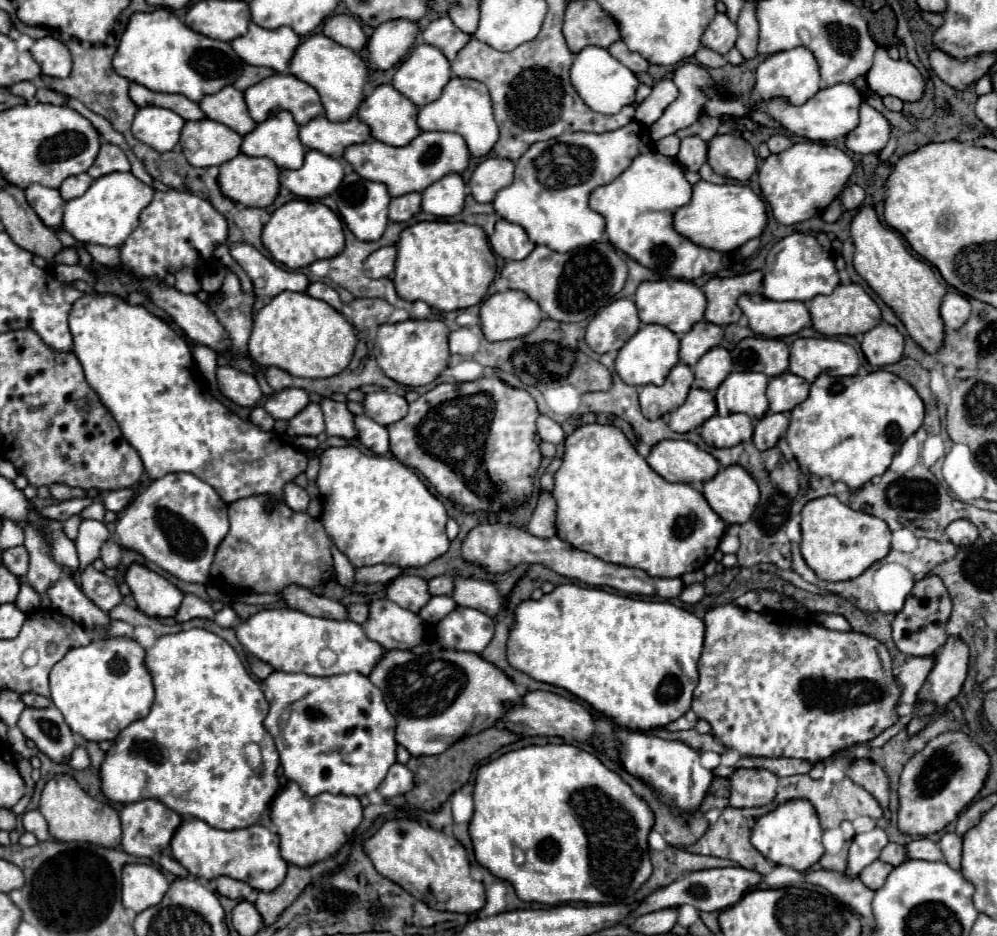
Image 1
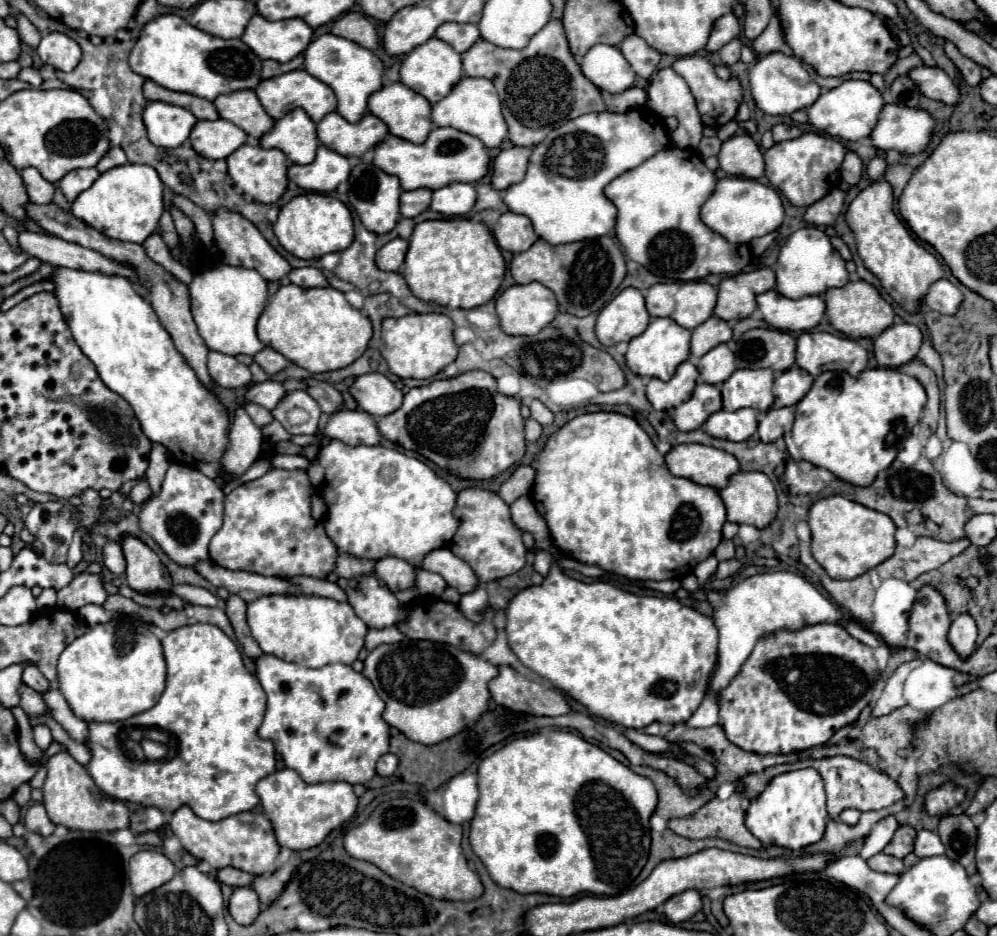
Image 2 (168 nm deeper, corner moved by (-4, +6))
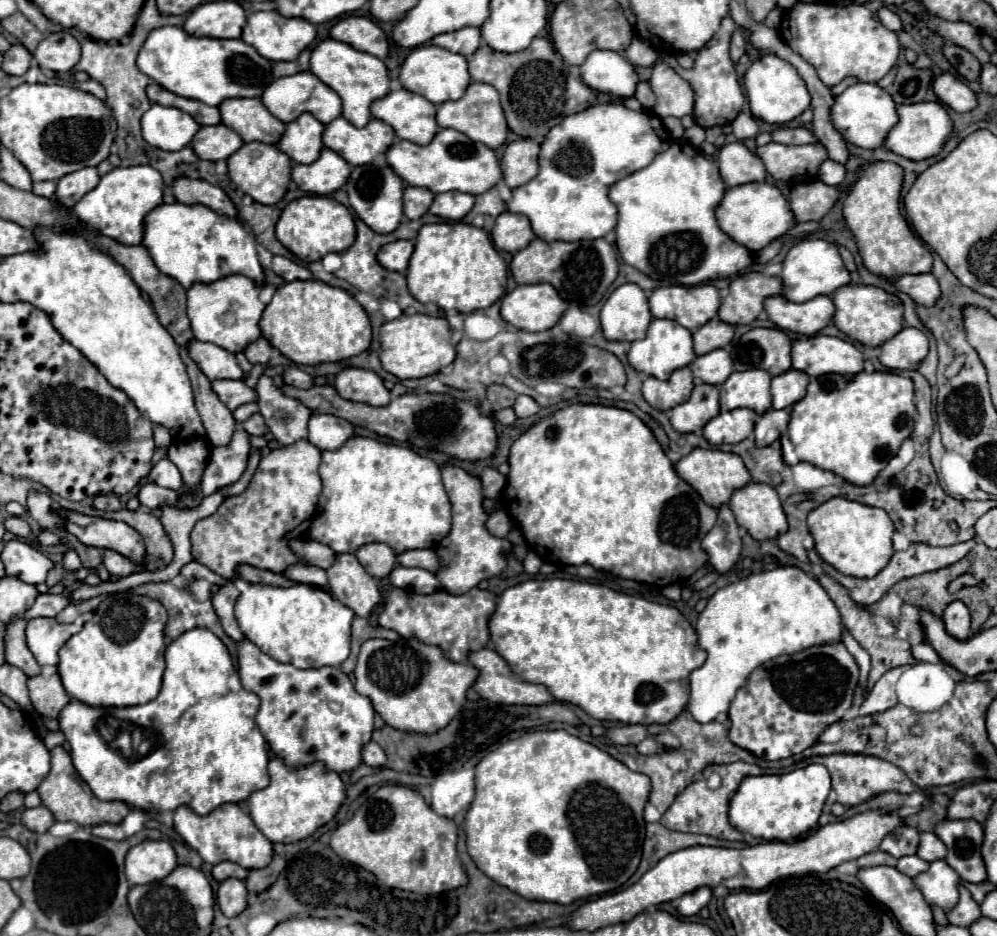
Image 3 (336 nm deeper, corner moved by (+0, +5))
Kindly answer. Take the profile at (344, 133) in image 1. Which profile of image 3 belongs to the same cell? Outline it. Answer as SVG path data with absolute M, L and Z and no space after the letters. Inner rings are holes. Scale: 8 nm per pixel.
M338 116L326 124L322 134L324 146L340 154L350 166L370 164L372 158L384 154L394 140L394 130L376 118L372 118L364 128L356 128L346 118Z

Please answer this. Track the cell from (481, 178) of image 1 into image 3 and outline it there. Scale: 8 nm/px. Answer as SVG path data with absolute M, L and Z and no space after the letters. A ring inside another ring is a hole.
M522 138L506 146L502 156L502 180L508 188L522 186L536 176L538 152L540 144L530 138Z

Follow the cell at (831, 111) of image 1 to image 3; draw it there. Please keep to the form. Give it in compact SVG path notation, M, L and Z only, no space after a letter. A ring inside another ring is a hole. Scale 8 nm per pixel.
M858 82L834 98L834 104L830 106L830 122L846 142L874 150L882 146L884 134L888 134L888 130L896 124L896 104L880 86Z

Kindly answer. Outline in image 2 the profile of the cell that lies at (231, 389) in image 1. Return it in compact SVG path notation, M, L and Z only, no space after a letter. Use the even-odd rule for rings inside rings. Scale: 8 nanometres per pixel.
M218 351L208 353L208 371L214 383L228 389L242 389L252 383L250 369L236 361L232 355L224 355Z

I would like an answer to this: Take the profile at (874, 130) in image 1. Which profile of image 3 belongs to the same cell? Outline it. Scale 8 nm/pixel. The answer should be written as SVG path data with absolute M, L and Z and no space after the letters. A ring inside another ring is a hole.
M920 102L920 104L898 106L898 118L900 118L898 124L888 132L884 146L888 150L892 150L894 154L900 154L910 160L924 160L924 158L936 156L952 132L952 122L948 118L948 112L938 102Z

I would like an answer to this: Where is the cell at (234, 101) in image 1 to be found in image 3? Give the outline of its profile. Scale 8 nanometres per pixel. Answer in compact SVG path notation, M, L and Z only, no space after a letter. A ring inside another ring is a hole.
M228 98L220 104L220 116L222 116L222 124L236 130L240 134L240 138L244 142L264 142L264 144L276 144L284 132L284 122L280 122L278 118L274 118L264 104L260 102L260 98Z

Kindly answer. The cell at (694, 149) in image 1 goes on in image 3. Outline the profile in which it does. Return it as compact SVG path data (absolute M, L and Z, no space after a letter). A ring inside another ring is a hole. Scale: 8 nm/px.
M656 62L652 68L650 88L656 96L652 112L656 116L686 116L694 110L694 94L688 82L684 82L664 62Z

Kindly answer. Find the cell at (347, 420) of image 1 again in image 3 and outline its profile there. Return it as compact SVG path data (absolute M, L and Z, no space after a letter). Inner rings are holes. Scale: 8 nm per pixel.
M296 366L286 368L286 372L284 372L284 382L286 382L288 386L296 386L296 388L312 388L312 386L314 386L312 376L308 376L304 370L300 370L300 368L296 368Z

